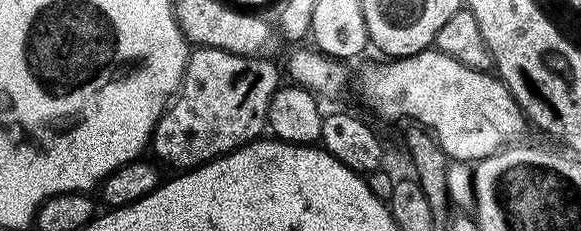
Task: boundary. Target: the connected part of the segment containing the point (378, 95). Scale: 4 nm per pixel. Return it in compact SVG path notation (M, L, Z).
M425 50L414 54L413 56L405 56L403 58L392 58L387 62L388 64L368 64L360 72L360 96L377 112L380 116L385 116L388 120L400 120L415 122L424 128L428 129L436 141L440 143L440 149L446 153L449 161L462 160L465 162L475 162L477 160L485 160L490 154L500 151L501 148L507 148L509 144L519 141L520 136L526 129L526 121L524 119L524 111L518 106L518 102L510 94L510 90L504 85L503 80L497 78L495 75L488 72L479 72L470 66L462 66L462 62L458 62L454 58L450 58L446 54L437 52L435 50Z

